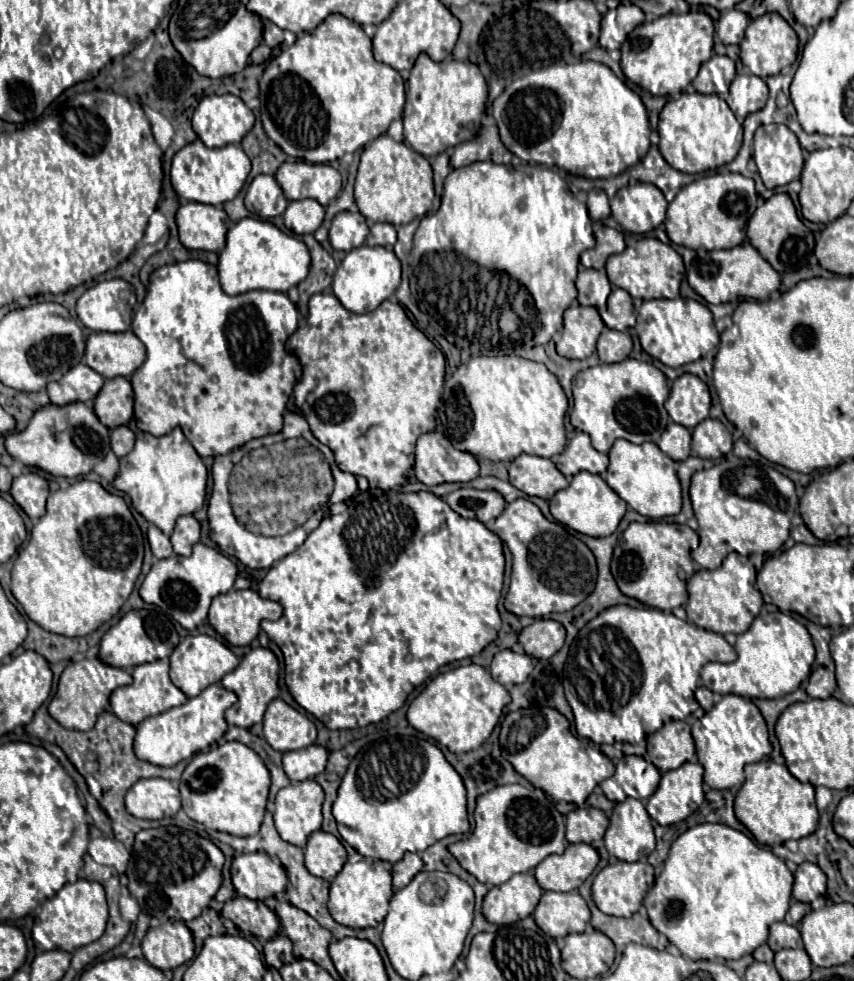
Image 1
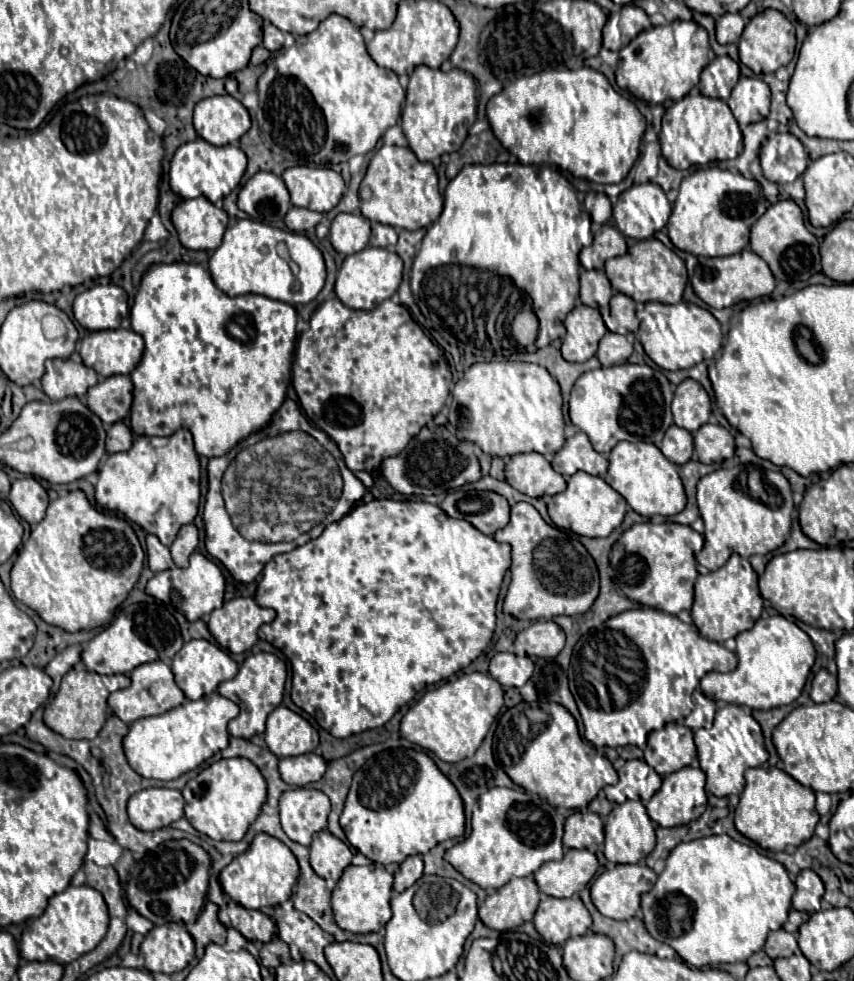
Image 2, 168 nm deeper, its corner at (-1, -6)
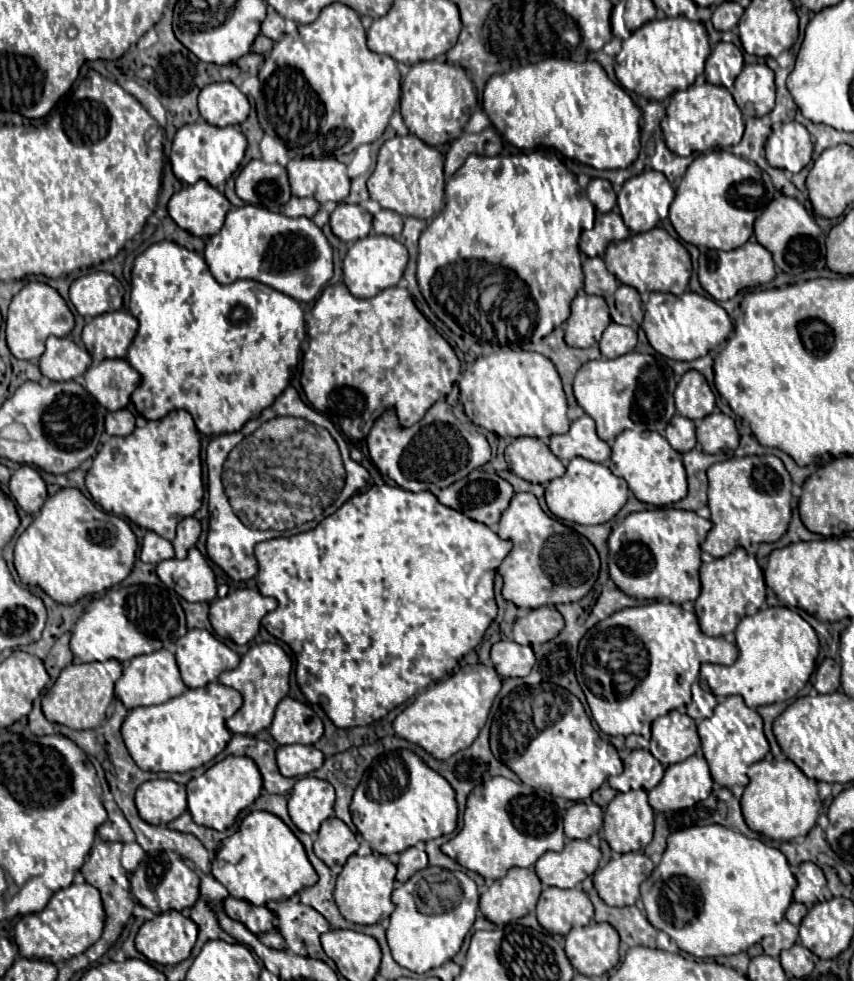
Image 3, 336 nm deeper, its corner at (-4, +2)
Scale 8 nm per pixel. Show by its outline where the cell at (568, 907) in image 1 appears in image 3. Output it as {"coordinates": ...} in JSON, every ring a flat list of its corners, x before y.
{"coordinates":[[544,888,536,914,542,928,566,936,570,928,586,926,592,920,594,906,582,888]]}

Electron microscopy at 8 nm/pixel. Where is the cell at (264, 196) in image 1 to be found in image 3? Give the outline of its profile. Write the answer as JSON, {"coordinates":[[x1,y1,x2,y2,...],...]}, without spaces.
{"coordinates":[[252,160,240,170,236,178,236,194,248,204,264,206,272,212,282,212,284,204,292,196,286,168,280,164]]}

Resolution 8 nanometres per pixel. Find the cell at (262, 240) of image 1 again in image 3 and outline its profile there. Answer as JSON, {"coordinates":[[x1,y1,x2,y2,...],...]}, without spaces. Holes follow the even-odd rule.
{"coordinates":[[242,206,242,208,230,210,226,214,226,222,224,222,222,230,206,242,204,260,208,262,212,276,220,284,232,284,236,280,250,278,250,280,262,282,278,292,284,292,284,294,296,298,298,302,316,300,322,286,332,278,332,248,330,248,326,236,322,234,322,230,308,218,288,218,284,214,274,214,260,206],[304,274,312,276,310,288,306,288,302,284]]}

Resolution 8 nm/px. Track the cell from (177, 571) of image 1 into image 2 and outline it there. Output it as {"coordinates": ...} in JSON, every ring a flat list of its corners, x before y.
{"coordinates":[[193,552,189,558,187,568,169,568,163,572,157,572,149,582,147,582,147,592,161,602,177,608,189,622,195,622,207,614,211,614,215,608,221,608,223,604,223,592,225,592,225,578,215,562,205,558,199,552]]}

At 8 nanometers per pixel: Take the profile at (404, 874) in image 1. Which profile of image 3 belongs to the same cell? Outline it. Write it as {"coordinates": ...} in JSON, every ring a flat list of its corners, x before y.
{"coordinates":[[408,848,400,854,400,862,398,862,398,874,396,880,398,882,406,882,412,874,416,874,418,870,428,866,428,856,424,850,418,848]]}

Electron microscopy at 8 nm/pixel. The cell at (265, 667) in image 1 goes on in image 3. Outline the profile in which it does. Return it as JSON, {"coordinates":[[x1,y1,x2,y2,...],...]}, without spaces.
{"coordinates":[[262,642,262,644,254,644,242,656,236,670,226,670,224,674,220,674,218,682,238,690,244,698,242,708,232,718,228,718,228,722,226,722,228,730,234,734,248,734,248,736,254,736,256,732,266,730,274,718,274,710,276,710,278,702,288,694,290,670,292,670,292,660,282,650,282,646]]}

